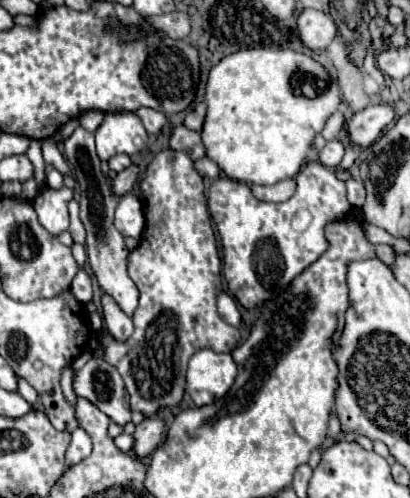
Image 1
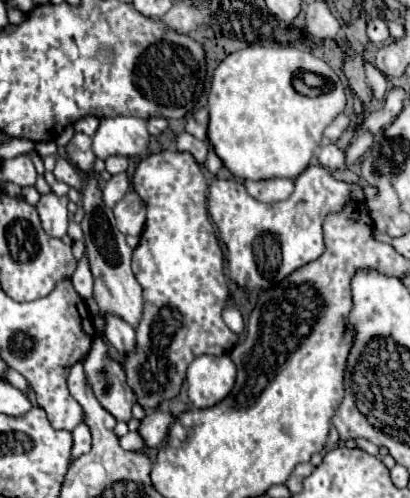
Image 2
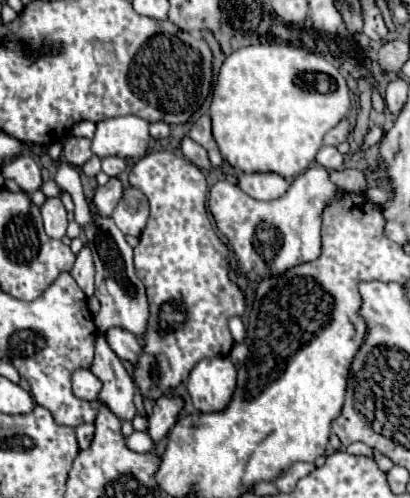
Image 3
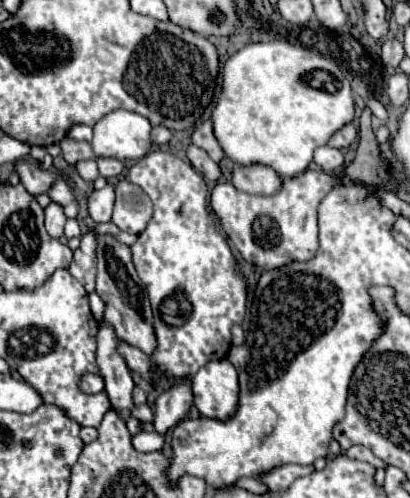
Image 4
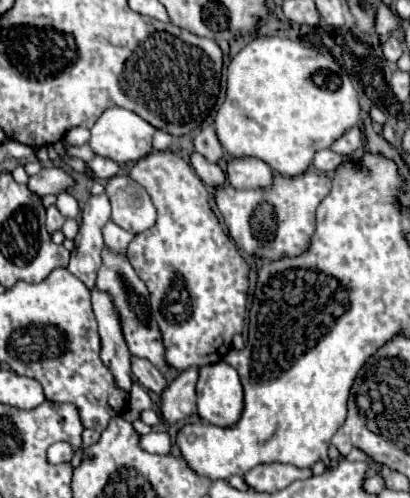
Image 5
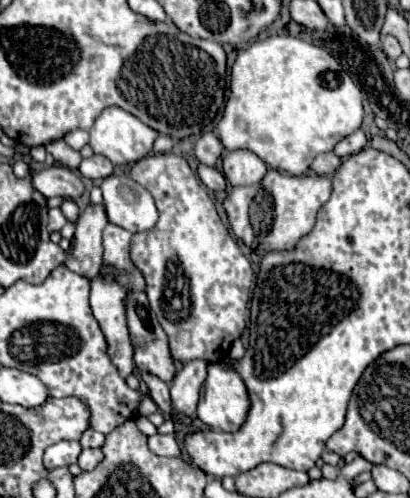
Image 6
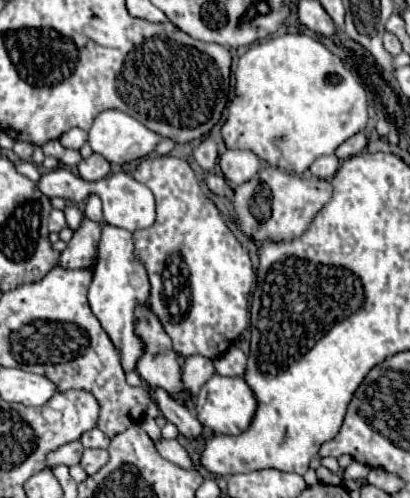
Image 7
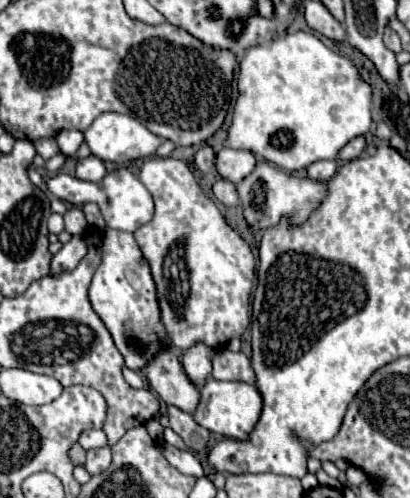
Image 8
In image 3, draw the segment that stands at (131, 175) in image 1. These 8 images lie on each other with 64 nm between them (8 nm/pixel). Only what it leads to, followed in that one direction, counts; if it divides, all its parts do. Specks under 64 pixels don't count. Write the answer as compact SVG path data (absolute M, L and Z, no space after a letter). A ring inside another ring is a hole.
M110 178L110 182L106 186L96 188L96 192L94 192L92 202L96 206L96 212L100 216L110 216L112 210L114 210L114 206L118 204L120 196L122 196L122 184L120 184L120 180L118 178Z

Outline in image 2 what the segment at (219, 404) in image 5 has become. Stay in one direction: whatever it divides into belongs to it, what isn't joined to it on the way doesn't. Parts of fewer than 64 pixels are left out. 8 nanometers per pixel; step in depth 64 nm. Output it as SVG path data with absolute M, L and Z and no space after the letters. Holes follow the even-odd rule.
M198 356L188 366L188 396L196 408L212 408L234 388L236 366L224 356Z

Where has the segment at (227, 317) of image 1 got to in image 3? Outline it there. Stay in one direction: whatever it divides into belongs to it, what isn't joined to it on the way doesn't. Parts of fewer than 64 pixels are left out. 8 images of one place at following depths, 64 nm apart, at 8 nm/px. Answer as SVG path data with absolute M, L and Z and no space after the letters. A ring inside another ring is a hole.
M230 318L230 332L232 332L232 336L234 336L234 342L236 342L236 344L240 344L240 342L244 340L246 330L244 330L244 324L242 324L242 320L240 320L240 318Z

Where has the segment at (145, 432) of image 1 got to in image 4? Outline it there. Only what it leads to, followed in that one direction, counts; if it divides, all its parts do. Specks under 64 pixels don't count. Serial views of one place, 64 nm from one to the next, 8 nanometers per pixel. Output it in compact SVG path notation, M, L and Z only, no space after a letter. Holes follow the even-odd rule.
M184 378L178 384L170 386L166 392L162 392L156 400L156 410L154 410L154 428L160 434L166 434L166 430L176 426L192 408L192 378Z

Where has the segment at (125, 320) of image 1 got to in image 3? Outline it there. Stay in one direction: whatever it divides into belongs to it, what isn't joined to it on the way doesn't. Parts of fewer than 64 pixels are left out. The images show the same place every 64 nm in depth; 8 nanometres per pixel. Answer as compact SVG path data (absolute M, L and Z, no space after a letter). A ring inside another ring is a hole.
M110 328L106 334L110 348L118 354L118 358L124 358L130 364L138 364L138 358L142 354L142 344L130 332L122 328Z

